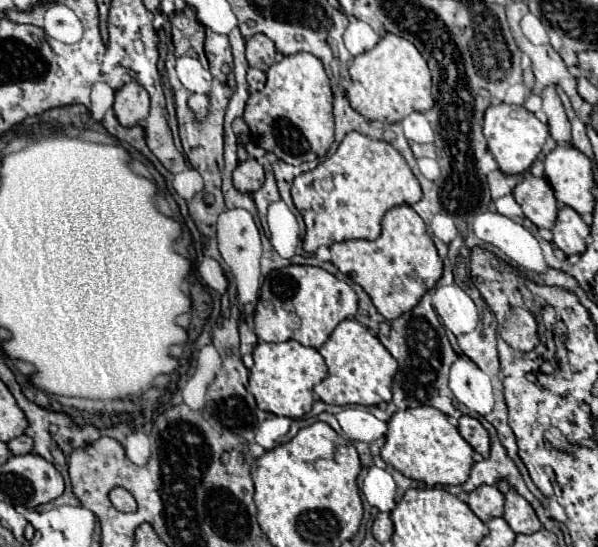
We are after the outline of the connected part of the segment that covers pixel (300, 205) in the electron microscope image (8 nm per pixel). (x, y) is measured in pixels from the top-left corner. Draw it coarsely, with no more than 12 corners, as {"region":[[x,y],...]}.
{"region":[[351,131],[295,177],[303,249],[377,239],[421,187],[391,143]]}

